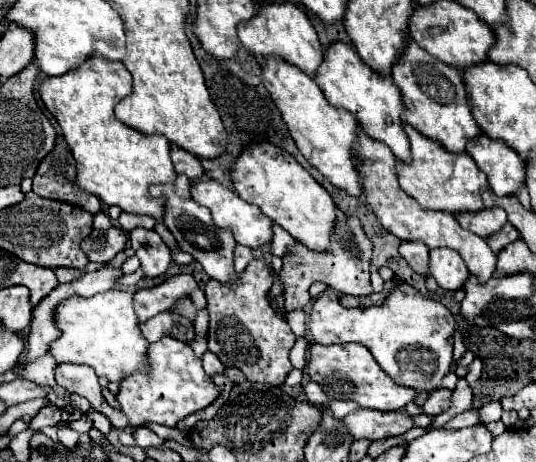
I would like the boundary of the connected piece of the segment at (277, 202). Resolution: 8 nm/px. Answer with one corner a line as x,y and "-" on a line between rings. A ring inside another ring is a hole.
270,143
250,145
232,167
232,181
242,199
258,205
296,241
318,253
330,249
330,237
336,225
336,203
290,153

